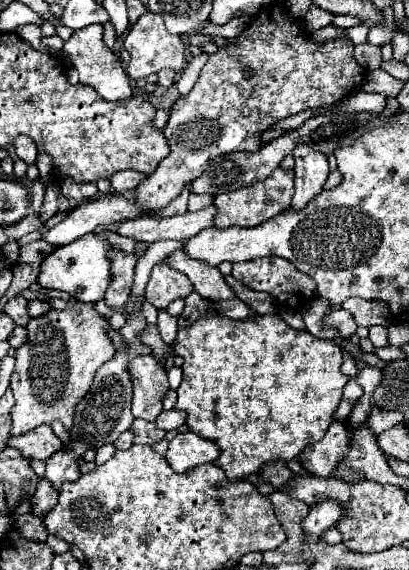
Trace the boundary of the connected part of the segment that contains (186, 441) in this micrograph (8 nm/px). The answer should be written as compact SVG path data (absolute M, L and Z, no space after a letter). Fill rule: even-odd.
M184 432L170 440L164 458L174 468L174 472L186 472L194 466L214 462L218 458L218 446L194 432Z

